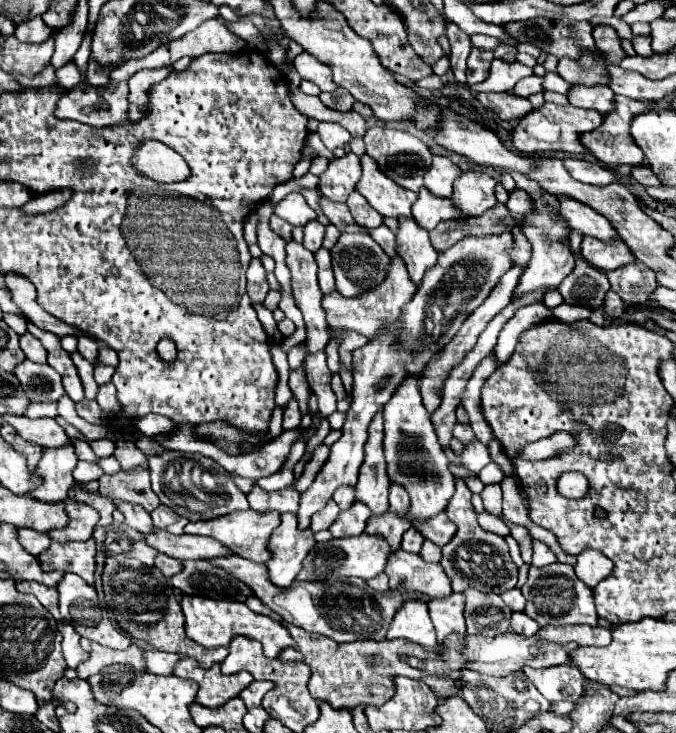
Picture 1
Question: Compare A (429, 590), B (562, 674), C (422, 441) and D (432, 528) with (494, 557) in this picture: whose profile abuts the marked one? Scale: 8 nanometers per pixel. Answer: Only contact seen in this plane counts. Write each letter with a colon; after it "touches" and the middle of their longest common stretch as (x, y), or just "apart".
A: touches (447, 577)
B: apart
C: touches (452, 494)
D: touches (455, 530)

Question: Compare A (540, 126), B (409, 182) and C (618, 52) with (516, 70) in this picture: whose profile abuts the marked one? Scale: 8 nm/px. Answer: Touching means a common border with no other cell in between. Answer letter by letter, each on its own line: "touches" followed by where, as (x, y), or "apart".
A: apart
B: apart
C: apart

